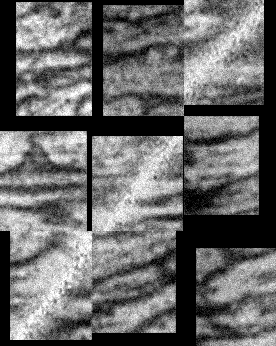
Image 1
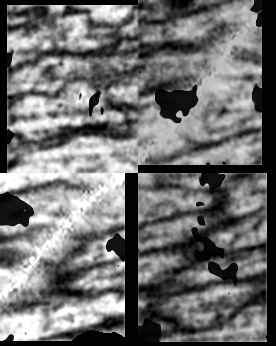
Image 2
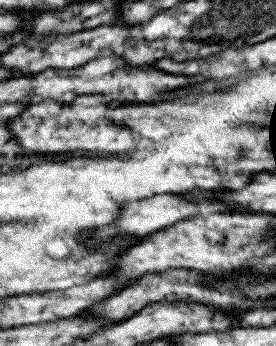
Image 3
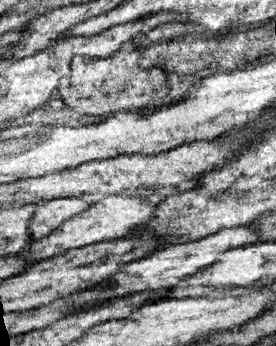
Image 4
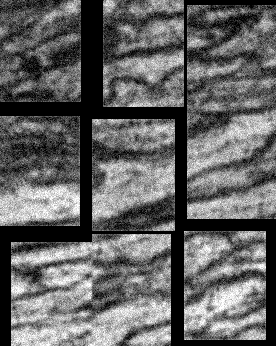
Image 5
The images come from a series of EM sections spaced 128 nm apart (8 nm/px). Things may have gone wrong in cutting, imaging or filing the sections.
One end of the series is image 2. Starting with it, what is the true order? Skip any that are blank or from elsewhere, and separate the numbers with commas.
2, 3, 1, 4, 5

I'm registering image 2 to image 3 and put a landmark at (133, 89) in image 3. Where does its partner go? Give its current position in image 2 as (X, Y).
(128, 63)

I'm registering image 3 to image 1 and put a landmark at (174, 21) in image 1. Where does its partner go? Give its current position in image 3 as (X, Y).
(155, 19)

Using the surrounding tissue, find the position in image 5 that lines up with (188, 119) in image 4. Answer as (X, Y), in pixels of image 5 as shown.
(217, 147)

